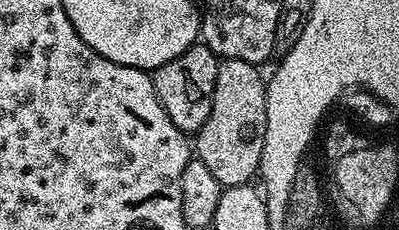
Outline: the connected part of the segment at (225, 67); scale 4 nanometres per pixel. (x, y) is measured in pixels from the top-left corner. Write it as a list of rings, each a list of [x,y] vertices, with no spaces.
[[[241,59],[220,60],[209,119],[193,137],[194,156],[224,187],[252,184],[259,172],[267,126],[267,81],[259,72],[260,66]]]

